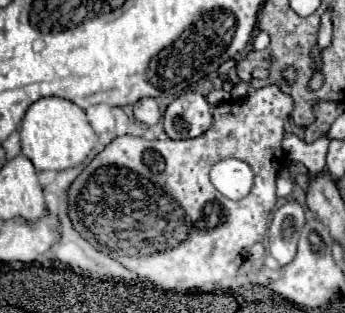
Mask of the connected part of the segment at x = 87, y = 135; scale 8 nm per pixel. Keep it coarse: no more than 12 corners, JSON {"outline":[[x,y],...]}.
{"outline":[[40,98],[22,118],[22,154],[43,192],[82,172],[112,108]]}

